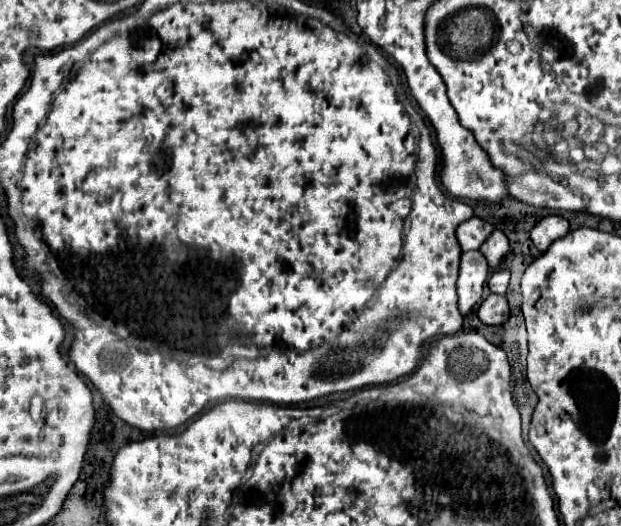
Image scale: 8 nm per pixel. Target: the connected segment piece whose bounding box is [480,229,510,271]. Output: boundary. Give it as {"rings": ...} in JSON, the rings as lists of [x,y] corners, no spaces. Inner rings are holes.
{"rings":[[[492,231],[492,235],[488,237],[488,241],[484,241],[484,245],[480,247],[480,253],[486,257],[490,269],[494,271],[502,259],[508,255],[510,251],[510,245],[508,245],[508,237],[502,233],[502,231]]]}

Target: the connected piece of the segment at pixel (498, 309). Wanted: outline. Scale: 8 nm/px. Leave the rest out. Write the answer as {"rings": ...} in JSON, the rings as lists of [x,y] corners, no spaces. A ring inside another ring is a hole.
{"rings":[[[488,295],[480,309],[478,309],[478,317],[484,325],[502,325],[508,321],[510,317],[510,309],[508,309],[508,301],[504,295]]]}

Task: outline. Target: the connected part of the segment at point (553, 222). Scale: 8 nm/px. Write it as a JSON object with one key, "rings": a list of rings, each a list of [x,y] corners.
{"rings":[[[548,215],[548,217],[544,217],[544,219],[532,229],[530,237],[532,237],[532,241],[536,243],[538,251],[544,253],[556,239],[564,237],[568,231],[570,231],[570,225],[568,225],[568,221],[566,221],[564,217],[560,217],[560,215]]]}

